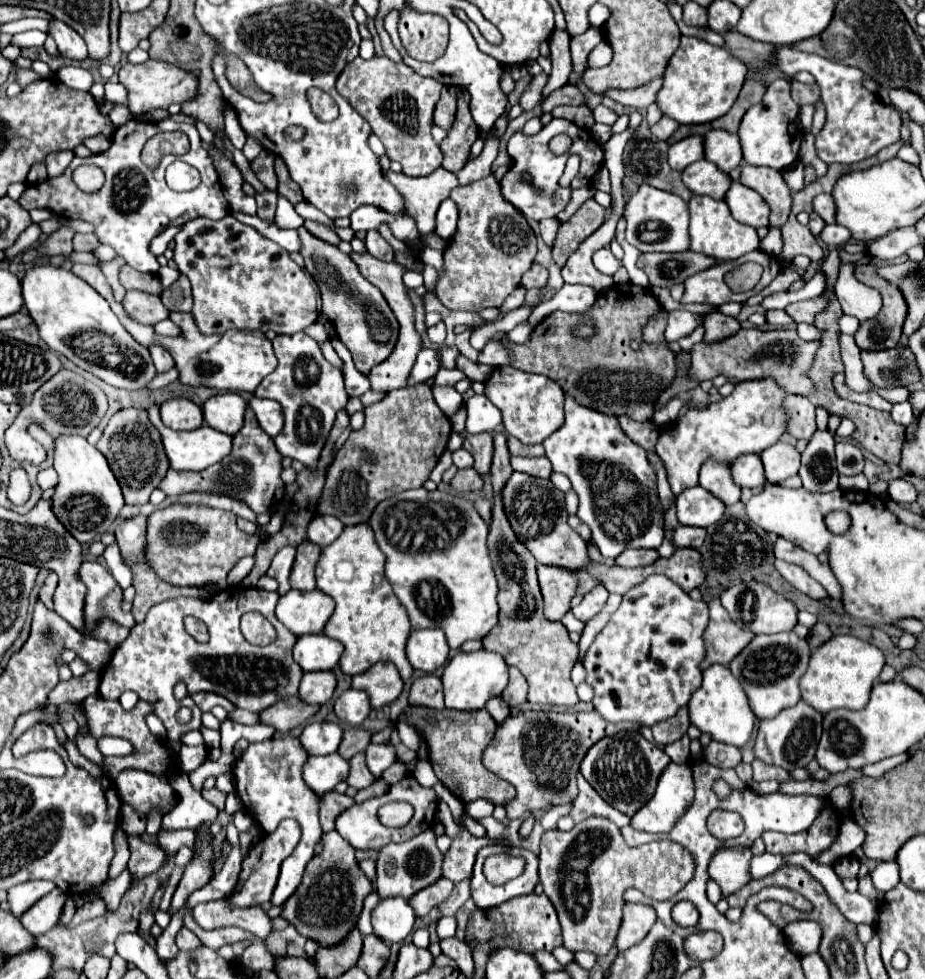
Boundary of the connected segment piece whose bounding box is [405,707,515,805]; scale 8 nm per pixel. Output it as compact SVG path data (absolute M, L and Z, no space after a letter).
M405 707L405 715L409 723L425 733L427 745L429 745L429 761L435 769L435 775L439 781L463 803L477 801L477 799L489 799L493 805L507 805L515 797L515 789L511 783L505 783L491 771L487 771L481 763L483 749L491 743L497 723L489 715L487 709L477 711L435 711L425 707Z

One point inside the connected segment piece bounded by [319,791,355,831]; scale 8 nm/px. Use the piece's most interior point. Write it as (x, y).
(331, 804)

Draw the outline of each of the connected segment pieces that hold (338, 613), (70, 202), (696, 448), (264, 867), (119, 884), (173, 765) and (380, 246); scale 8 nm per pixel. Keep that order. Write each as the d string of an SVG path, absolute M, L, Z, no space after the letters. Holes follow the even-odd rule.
M367 523L347 525L339 539L321 551L315 567L317 589L335 601L335 611L323 631L345 647L339 659L339 669L343 673L357 675L377 661L391 661L399 669L401 679L407 681L413 675L413 667L405 657L405 641L411 633L411 623L383 575L383 563L385 555L377 547L373 529Z
M127 121L125 125L121 125L111 139L111 147L105 153L97 153L91 155L87 159L79 159L75 157L71 161L71 165L65 169L63 175L59 177L49 177L37 185L27 185L23 195L17 199L17 203L25 209L51 209L61 217L69 217L69 219L83 219L87 223L91 223L95 227L95 235L99 239L99 243L113 247L113 251L125 259L127 265L131 265L133 269L141 271L141 273L157 273L159 271L159 263L157 259L149 253L149 243L153 237L157 237L159 233L163 233L169 225L183 225L189 219L195 217L207 217L207 219L223 219L229 213L229 205L225 201L223 195L223 187L219 183L219 175L213 169L213 161L209 157L209 153L201 147L201 137L199 131L193 125L179 125L173 121L161 121L161 123L143 123L143 121ZM163 131L183 131L187 133L189 141L191 141L191 149L189 153L177 157L177 155L167 155L163 157L159 169L151 171L143 165L141 161L141 149L143 145L157 133ZM181 159L189 165L193 165L199 173L201 173L201 183L197 189L189 191L189 193L175 193L173 189L167 187L165 183L165 167L175 161ZM83 163L93 163L97 167L103 169L105 173L105 183L97 193L85 193L79 187L75 187L71 173L75 171L75 167L83 165Z
M773 379L761 381L743 381L737 383L735 391L729 397L713 401L703 407L689 407L679 423L669 431L659 431L655 451L667 469L667 479L673 495L677 497L687 487L697 485L699 469L707 459L717 463L733 463L739 455L761 453L785 433L785 413L781 403L785 391L773 383Z
M283 819L279 823L279 827L261 837L249 857L243 861L243 869L239 873L239 883L235 887L235 891L231 893L231 903L239 905L239 907L251 907L255 903L263 903L263 901L269 901L271 899L271 893L275 889L275 883L277 883L277 877L279 877L279 867L281 867L281 861L293 851L293 847L299 843L299 837L301 837L301 829L299 825L293 821L293 819Z
M125 869L117 879L107 879L101 887L95 887L101 891L101 897L107 903L107 909L111 913L119 909L119 901L123 897L125 889L129 887L129 881L131 881L131 873L129 873L129 869Z
M89 695L85 701L83 701L83 707L85 707L85 717L87 717L87 725L91 729L91 735L115 735L115 737L123 737L127 739L131 745L133 745L133 753L125 755L125 757L105 757L105 767L103 767L103 773L111 779L117 779L117 775L123 771L123 769L143 769L143 771L149 771L157 777L165 777L169 779L171 775L175 775L175 771L179 771L179 765L177 765L177 759L175 755L169 751L167 743L159 737L155 737L149 727L145 725L145 715L151 713L153 709L149 707L149 703L145 701L139 701L135 705L135 709L131 711L125 711L119 701L105 701L101 699L101 695Z
M367 231L367 237L365 237L365 247L367 251L381 259L381 261L393 261L393 249L391 245L379 235L379 231Z

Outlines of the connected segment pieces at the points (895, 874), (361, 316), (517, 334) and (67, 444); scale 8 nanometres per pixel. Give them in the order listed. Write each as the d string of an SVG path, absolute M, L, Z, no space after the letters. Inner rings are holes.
M885 861L885 863L879 863L875 867L875 871L871 873L871 879L875 883L875 887L881 891L881 893L887 893L891 891L897 883L899 883L899 867L895 861Z
M305 227L299 229L299 237L303 243L301 255L305 259L305 267L313 275L321 291L321 299L323 299L321 311L335 327L337 337L351 351L357 371L369 375L369 371L375 365L383 363L393 353L397 343L399 323L391 307L387 305L383 293L359 273L357 265L351 261L349 255L341 253L335 245L323 243L319 237L313 237Z
M525 321L525 323L521 323L521 325L517 325L513 331L509 331L507 333L507 337L513 341L513 343L525 343L525 341L529 341L529 335L531 335L531 327L529 327L529 323Z
M59 435L55 439L55 461L53 469L59 475L59 481L55 485L55 491L51 495L51 509L59 523L63 523L65 529L79 541L79 543L91 543L99 539L113 521L119 515L119 509L125 505L121 487L105 459L105 455L83 435ZM83 495L95 495L95 497L83 497Z

